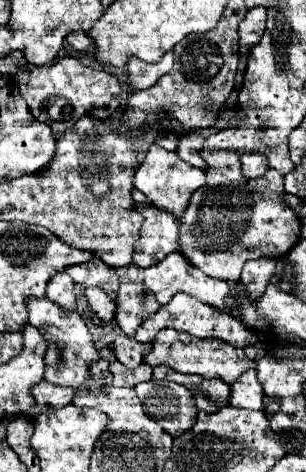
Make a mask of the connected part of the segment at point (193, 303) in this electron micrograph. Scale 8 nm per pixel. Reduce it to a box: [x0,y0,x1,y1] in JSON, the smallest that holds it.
[136,294,290,350]

